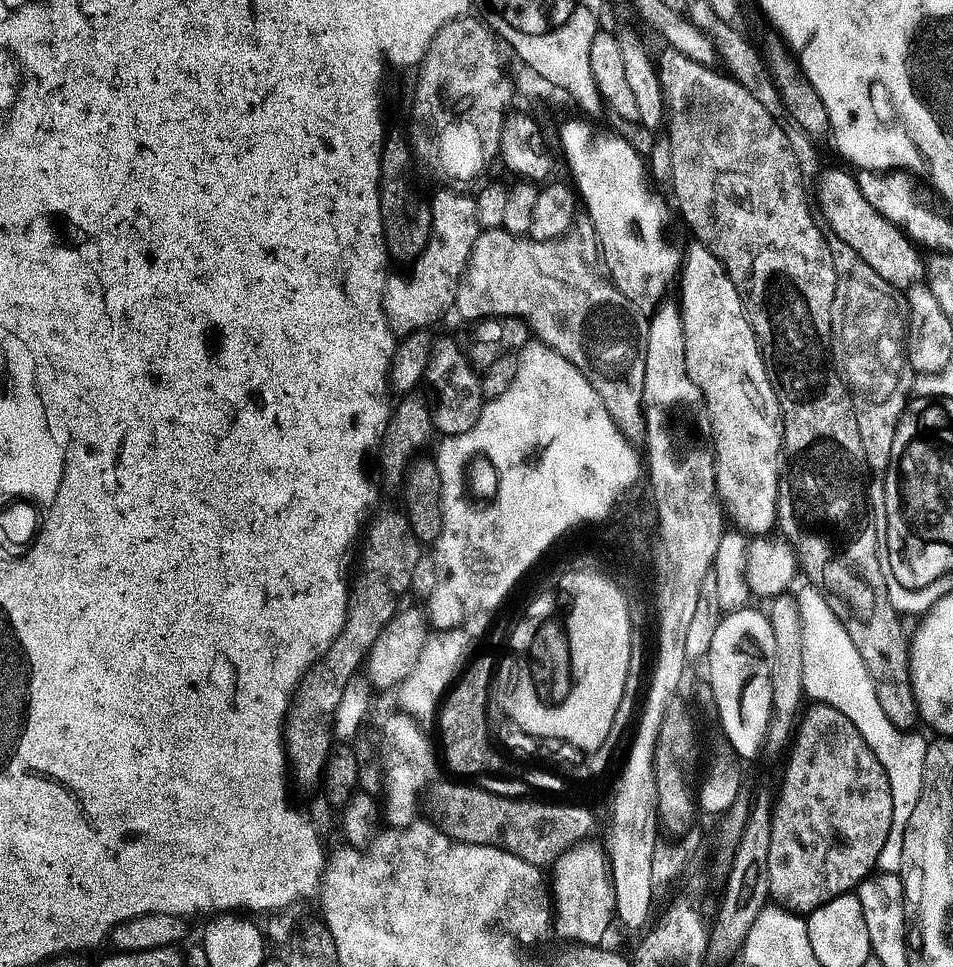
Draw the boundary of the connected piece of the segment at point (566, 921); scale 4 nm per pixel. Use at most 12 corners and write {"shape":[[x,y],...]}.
{"shape":[[572,848],[550,872],[554,932],[599,948],[614,927],[609,853]]}

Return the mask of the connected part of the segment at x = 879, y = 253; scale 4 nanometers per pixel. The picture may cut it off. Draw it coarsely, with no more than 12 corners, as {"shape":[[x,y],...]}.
{"shape":[[823,175],[833,237],[900,289],[925,275],[921,249],[878,214],[859,179]]}

